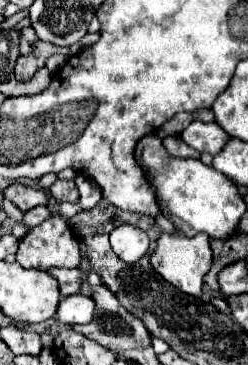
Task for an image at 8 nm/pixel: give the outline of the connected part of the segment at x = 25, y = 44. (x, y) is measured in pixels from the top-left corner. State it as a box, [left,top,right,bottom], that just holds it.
[19,27,39,55]

